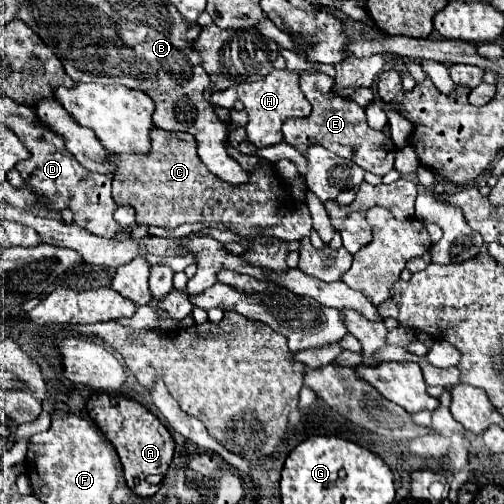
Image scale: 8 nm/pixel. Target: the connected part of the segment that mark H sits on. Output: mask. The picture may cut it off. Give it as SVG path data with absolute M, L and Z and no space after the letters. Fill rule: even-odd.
M273 69L267 77L255 83L241 83L241 85L235 85L235 87L229 87L225 91L217 91L211 95L211 103L215 107L225 107L225 109L231 109L237 99L243 101L249 113L247 139L257 147L269 147L283 141L283 135L281 135L283 121L289 117L307 117L311 113L311 105L305 99L303 91L299 89L299 73L289 71L289 69L283 69L283 71Z

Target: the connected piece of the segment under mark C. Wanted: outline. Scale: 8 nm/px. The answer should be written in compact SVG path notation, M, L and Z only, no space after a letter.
M153 127L153 131L151 131L151 145L153 145L153 153L149 153L147 157L143 157L143 155L111 155L113 157L113 163L119 167L119 171L113 175L113 201L117 203L117 205L131 205L135 211L137 211L137 221L139 221L139 225L161 225L161 227L167 227L167 229L173 229L173 227L179 227L179 225L183 225L183 223L193 223L193 221L223 221L231 231L235 231L235 233L239 233L239 235L259 235L259 227L273 227L273 225L277 225L281 219L283 219L283 213L281 213L281 209L279 209L279 205L283 203L283 201L287 201L285 197L287 197L287 191L285 191L285 187L281 185L281 181L279 181L279 177L275 175L275 169L269 165L269 167L265 167L265 169L257 169L257 171L253 171L251 173L251 181L247 183L247 185L227 185L225 181L219 181L213 173L209 173L209 169L199 161L199 155L197 155L197 141L195 141L195 137L191 137L189 133L163 133L163 129L159 129L159 127Z

